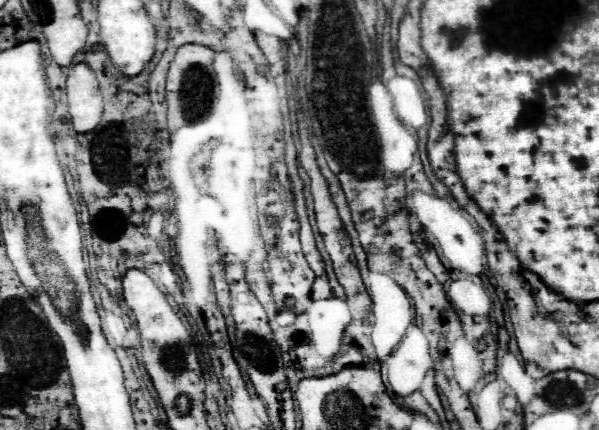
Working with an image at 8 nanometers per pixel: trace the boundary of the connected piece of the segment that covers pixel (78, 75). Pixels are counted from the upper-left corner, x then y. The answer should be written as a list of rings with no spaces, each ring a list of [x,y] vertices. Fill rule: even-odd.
[[[72,66],[66,80],[66,96],[76,132],[92,132],[102,118],[102,94],[98,90],[96,74],[90,66]]]

